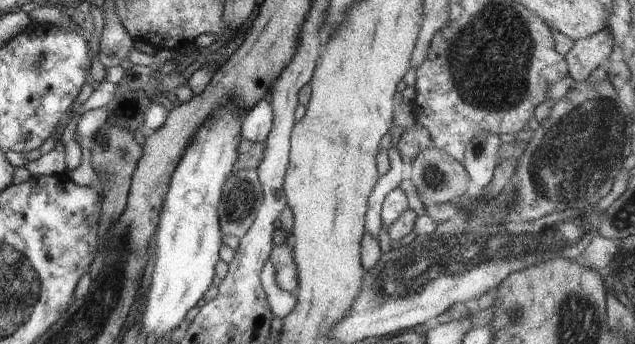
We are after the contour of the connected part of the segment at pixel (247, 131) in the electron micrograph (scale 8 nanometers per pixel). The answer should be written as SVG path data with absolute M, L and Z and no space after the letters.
M261 99L248 110L241 124L242 138L251 142L265 142L271 132L274 121L272 104Z

